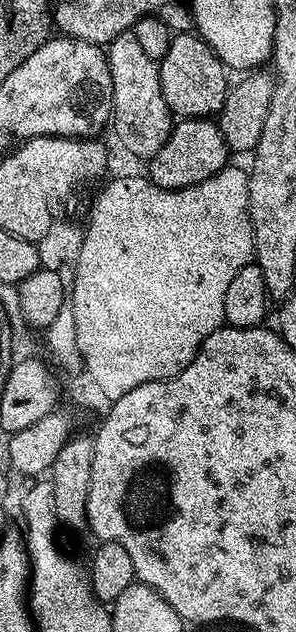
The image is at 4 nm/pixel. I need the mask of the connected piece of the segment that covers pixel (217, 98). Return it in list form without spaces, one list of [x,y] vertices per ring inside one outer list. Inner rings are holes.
[[[173,34],[170,49],[158,62],[160,64],[160,80],[162,81],[162,97],[166,97],[166,105],[172,111],[173,116],[180,119],[206,119],[219,116],[222,105],[228,96],[229,72],[226,70],[223,61],[213,53],[211,47],[200,38],[199,34]]]

